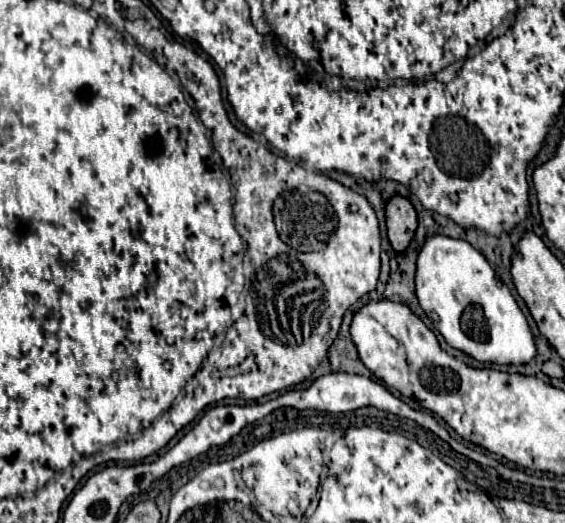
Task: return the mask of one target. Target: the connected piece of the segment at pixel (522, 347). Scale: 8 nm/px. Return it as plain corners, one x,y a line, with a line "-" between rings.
439,233
427,237
417,257
415,293
445,341
473,359
519,365
535,357
533,333
523,311
509,287
471,243

